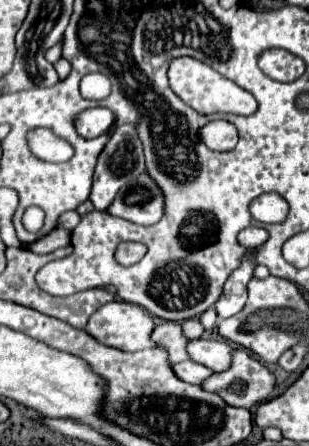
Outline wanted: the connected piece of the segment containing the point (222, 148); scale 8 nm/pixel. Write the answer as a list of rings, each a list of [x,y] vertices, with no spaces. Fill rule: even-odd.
[[[215,120],[209,122],[203,130],[201,130],[201,140],[207,148],[215,150],[215,152],[229,152],[235,148],[237,144],[237,128],[231,126],[227,120]]]

